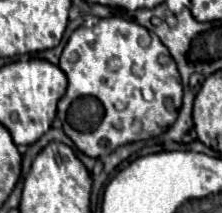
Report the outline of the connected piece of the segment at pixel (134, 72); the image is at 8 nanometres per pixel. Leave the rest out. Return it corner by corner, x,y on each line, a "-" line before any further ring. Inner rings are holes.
118,16
102,18
92,28
80,26
72,32
58,64
68,76
66,94
58,102
58,116
64,120
64,132
72,138
80,152
100,158
122,144
158,136
172,126
182,104
182,82
176,64
172,60
168,64
160,64
160,56
168,56
168,50
154,32
148,32
144,26
-
144,86
150,86
154,92
150,102
142,96

